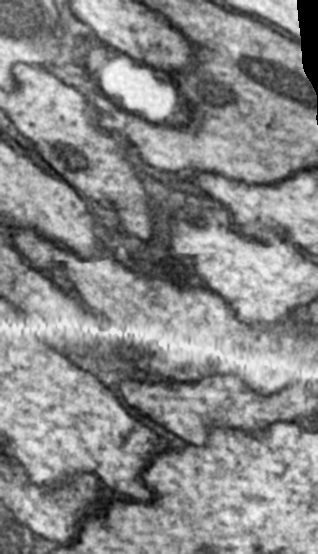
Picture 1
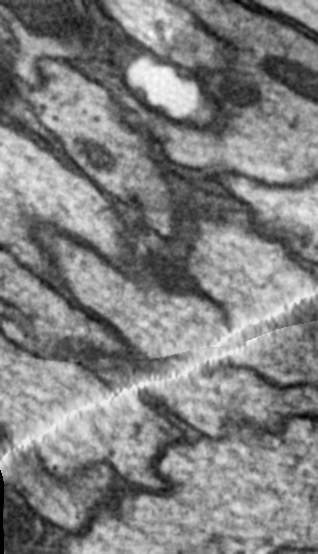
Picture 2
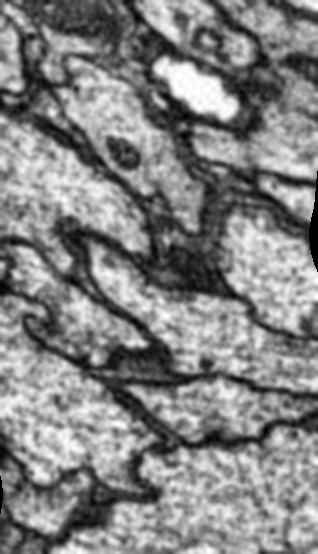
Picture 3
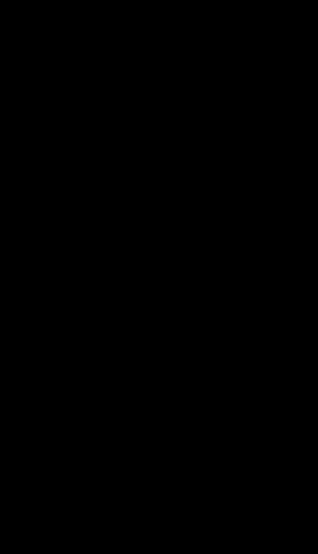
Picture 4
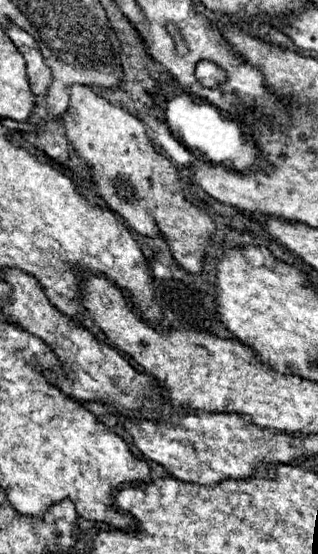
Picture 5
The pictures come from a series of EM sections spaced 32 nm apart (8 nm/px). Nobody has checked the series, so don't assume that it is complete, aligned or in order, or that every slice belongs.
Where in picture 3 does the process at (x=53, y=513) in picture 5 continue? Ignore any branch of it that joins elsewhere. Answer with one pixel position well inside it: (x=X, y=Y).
(x=49, y=512)

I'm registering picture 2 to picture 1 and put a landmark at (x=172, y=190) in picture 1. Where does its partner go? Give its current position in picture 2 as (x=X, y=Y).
(x=193, y=188)

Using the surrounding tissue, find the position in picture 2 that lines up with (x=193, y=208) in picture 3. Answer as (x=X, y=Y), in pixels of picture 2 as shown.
(x=170, y=213)

